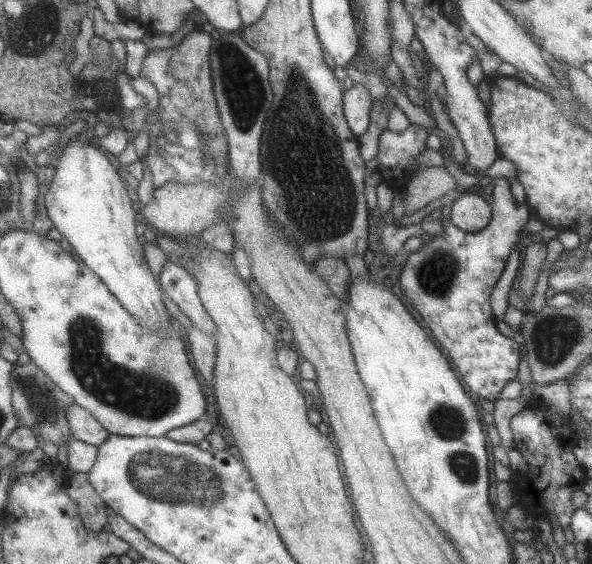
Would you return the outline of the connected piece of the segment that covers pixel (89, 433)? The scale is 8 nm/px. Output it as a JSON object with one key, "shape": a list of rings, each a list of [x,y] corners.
{"shape":[[[75,403],[67,408],[67,423],[71,429],[71,438],[81,440],[81,442],[91,444],[91,446],[99,446],[109,436],[99,421]]]}

